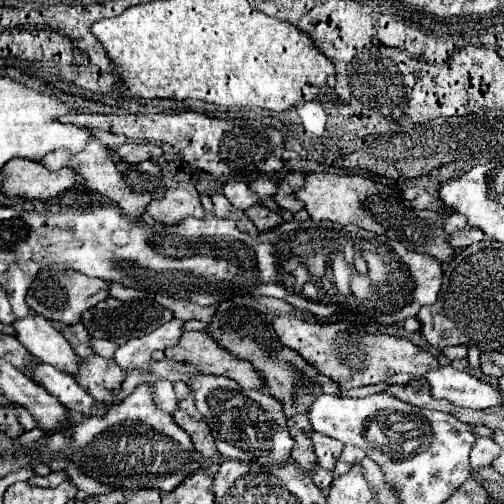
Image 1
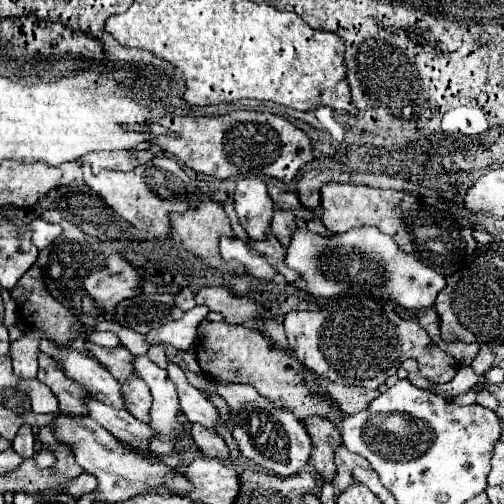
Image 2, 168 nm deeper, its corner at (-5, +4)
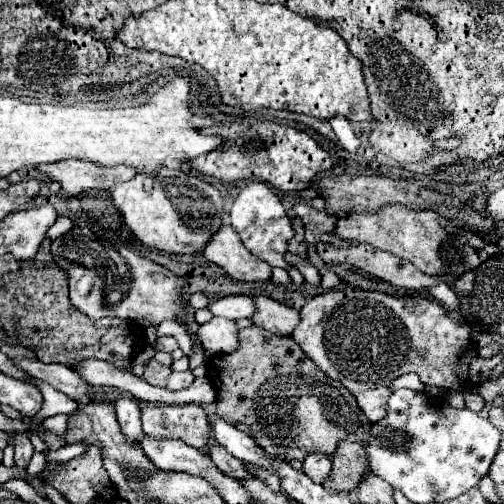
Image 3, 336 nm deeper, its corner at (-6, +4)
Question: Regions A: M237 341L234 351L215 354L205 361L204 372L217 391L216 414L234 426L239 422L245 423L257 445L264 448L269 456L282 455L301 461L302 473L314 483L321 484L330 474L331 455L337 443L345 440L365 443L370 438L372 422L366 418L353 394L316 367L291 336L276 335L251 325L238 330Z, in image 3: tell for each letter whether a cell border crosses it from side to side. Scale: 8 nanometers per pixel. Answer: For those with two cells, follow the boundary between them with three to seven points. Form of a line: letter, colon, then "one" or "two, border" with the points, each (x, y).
A: two, border (330, 456), (324, 452), (314, 451), (309, 452), (300, 460)

